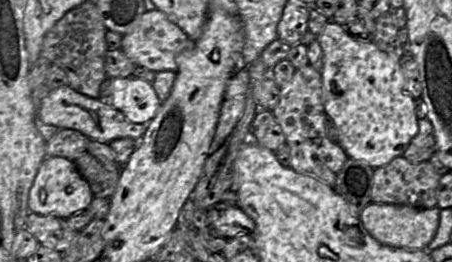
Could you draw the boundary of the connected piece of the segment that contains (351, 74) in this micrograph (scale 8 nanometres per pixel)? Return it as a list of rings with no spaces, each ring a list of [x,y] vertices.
[[[332,19],[326,23],[322,33],[317,37],[317,41],[320,43],[323,51],[323,68],[321,76],[324,91],[325,112],[327,117],[335,123],[339,134],[339,145],[344,149],[347,156],[352,159],[364,161],[374,169],[387,165],[398,156],[403,156],[410,145],[411,140],[417,135],[419,126],[415,110],[415,99],[405,90],[405,80],[401,62],[395,60],[386,52],[381,51],[374,42],[359,42],[355,40],[348,33],[346,27],[337,24]]]

